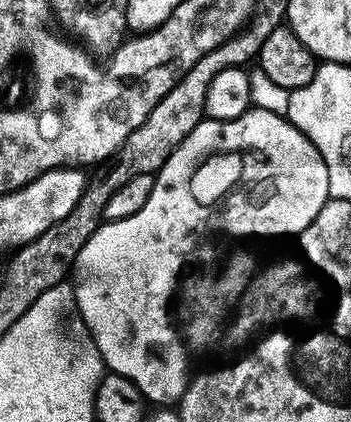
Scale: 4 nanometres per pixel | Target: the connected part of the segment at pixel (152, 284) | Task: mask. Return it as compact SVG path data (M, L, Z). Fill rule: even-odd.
M251 108L245 110L240 117L233 118L227 122L221 122L215 118L206 118L200 124L196 124L196 128L192 128L192 132L188 132L188 136L172 152L172 156L168 156L168 160L158 170L154 180L154 187L152 188L152 196L148 196L148 200L144 203L144 208L140 208L140 212L136 212L124 220L116 220L115 222L103 221L101 225L99 225L98 229L92 232L92 236L88 236L86 238L84 248L80 248L80 252L74 261L72 267L72 285L74 287L73 305L76 308L78 306L78 312L82 316L82 322L86 325L87 332L90 333L87 334L89 341L93 342L95 348L101 352L105 369L109 371L109 373L118 374L122 378L127 378L127 380L129 380L132 385L139 390L143 399L145 399L147 403L177 403L178 399L181 398L184 391L186 391L186 387L189 386L190 379L192 377L192 369L190 370L190 357L192 357L193 354L200 353L201 350L208 349L209 346L217 340L217 338L219 341L220 335L223 333L224 327L227 325L232 311L237 307L238 303L242 301L242 294L246 291L247 284L250 283L252 271L259 265L258 258L254 255L254 249L256 249L257 246L265 240L265 238L278 238L281 234L290 234L290 236L298 235L298 233L300 233L304 228L308 228L308 224L312 224L312 220L316 220L316 212L320 212L320 208L324 208L324 204L329 202L330 199L330 189L328 188L328 164L324 164L324 156L320 156L320 152L316 148L316 144L312 144L312 140L308 140L308 136L304 136L304 132L300 132L300 128L296 128L291 124L289 118L277 114L276 112L264 112L257 108Z

